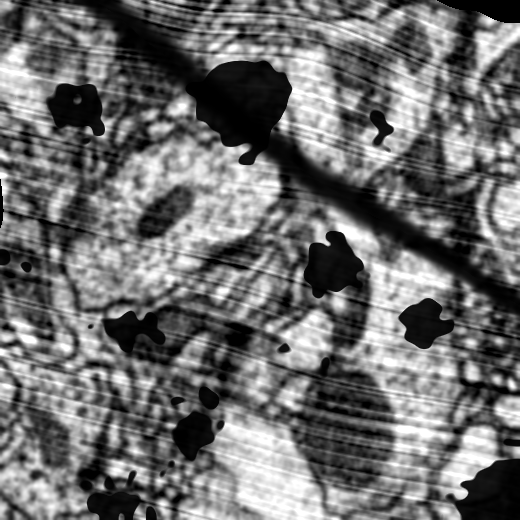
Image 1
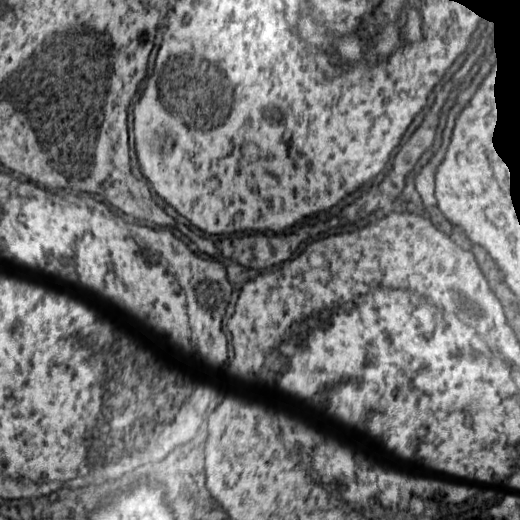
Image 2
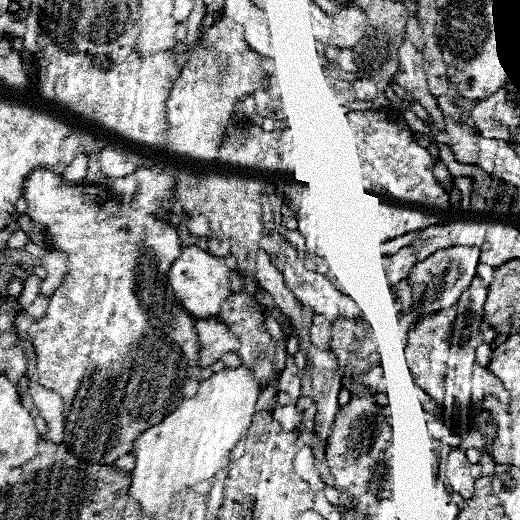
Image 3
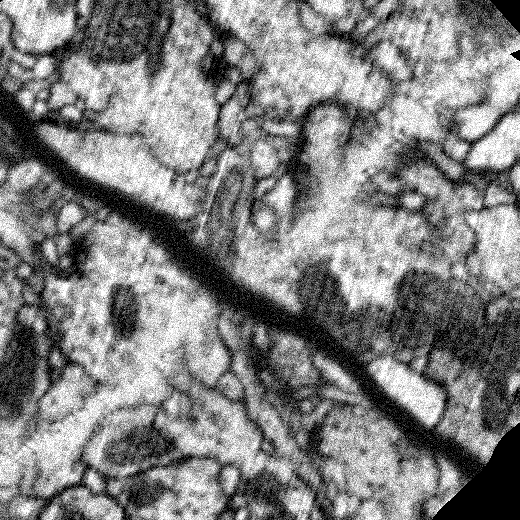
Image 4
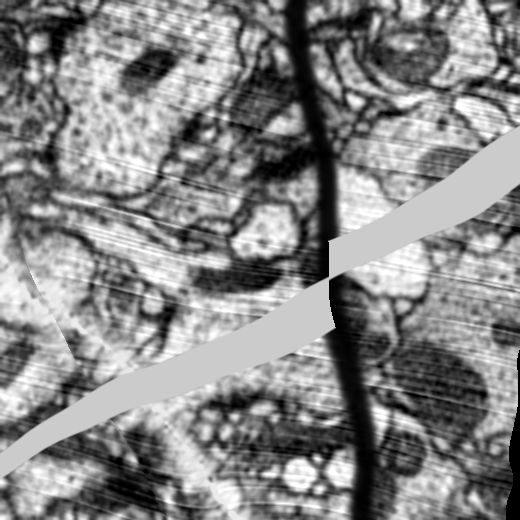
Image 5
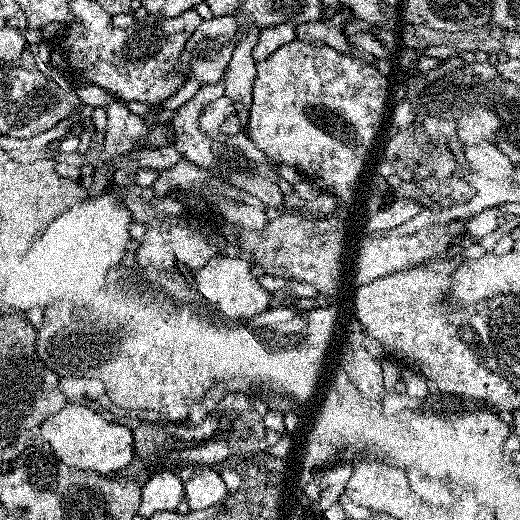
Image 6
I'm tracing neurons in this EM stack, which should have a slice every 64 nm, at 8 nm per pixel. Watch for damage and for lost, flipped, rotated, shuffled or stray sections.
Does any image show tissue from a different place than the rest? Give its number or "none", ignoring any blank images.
2

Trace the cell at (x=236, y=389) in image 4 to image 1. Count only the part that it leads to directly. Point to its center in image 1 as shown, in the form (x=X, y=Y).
(x=153, y=420)

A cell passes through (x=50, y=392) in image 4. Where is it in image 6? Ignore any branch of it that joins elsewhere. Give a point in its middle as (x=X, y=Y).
(x=272, y=39)

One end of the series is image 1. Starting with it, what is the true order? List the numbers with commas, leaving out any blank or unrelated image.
1, 5, 6, 3, 4

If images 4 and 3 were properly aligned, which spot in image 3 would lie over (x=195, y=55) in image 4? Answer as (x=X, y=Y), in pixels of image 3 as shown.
(x=71, y=94)

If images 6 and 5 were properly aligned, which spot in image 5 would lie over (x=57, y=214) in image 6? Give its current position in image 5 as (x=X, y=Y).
(x=371, y=175)

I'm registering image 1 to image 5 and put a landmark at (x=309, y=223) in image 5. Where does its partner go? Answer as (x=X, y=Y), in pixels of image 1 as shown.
(x=291, y=383)

